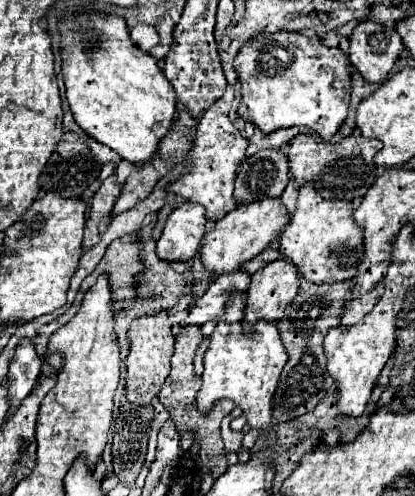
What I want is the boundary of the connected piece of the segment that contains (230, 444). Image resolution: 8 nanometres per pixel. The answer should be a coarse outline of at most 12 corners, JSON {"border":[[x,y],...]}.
{"border":[[225,417],[221,431],[227,451],[239,451],[243,433],[229,427]]}

